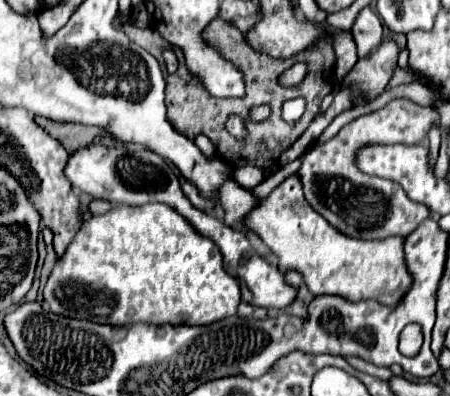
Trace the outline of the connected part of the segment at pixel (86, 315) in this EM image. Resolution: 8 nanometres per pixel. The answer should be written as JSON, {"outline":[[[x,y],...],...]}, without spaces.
{"outline":[[[121,204],[121,206],[113,206],[105,214],[91,216],[87,222],[81,224],[79,232],[75,234],[75,238],[71,240],[71,244],[67,246],[63,256],[57,258],[53,272],[47,278],[47,284],[43,288],[43,302],[55,314],[77,318],[77,320],[91,320],[91,322],[99,322],[99,324],[111,324],[111,326],[125,326],[125,324],[133,324],[133,322],[153,322],[153,324],[167,322],[167,324],[203,326],[203,324],[211,324],[211,322],[223,320],[227,316],[233,316],[237,312],[237,304],[241,302],[241,294],[239,294],[239,282],[223,270],[223,258],[221,258],[219,248],[209,238],[203,238],[201,234],[197,234],[193,230],[193,226],[187,224],[187,220],[183,216],[179,216],[173,208],[169,208],[165,204],[143,204],[143,206],[123,206]]]}

